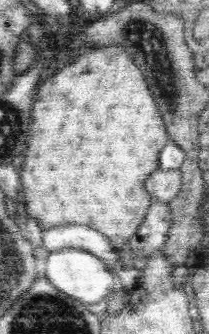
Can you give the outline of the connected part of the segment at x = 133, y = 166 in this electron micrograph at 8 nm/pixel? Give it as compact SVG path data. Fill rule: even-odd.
M121 47L86 49L76 58L74 63L66 65L52 79L46 79L38 87L38 97L34 101L34 111L32 111L32 127L30 127L30 141L28 141L28 149L26 149L26 161L24 161L24 167L20 171L22 191L24 191L24 199L26 199L26 211L30 217L34 217L42 230L56 227L56 225L66 225L66 223L88 225L88 227L94 227L102 235L108 237L113 249L125 249L128 246L129 238L137 232L153 202L153 197L144 189L144 181L147 181L150 175L159 169L159 153L169 143L170 138L168 138L163 117L154 101L153 93L132 56Z

